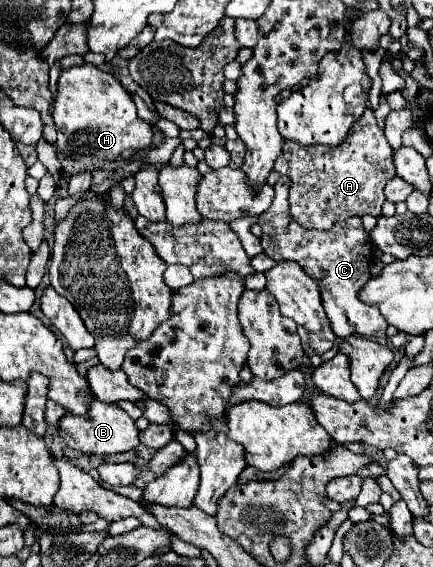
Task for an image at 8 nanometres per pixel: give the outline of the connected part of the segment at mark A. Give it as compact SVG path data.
M369 108L355 126L351 126L347 138L339 146L297 146L285 142L283 152L275 162L275 170L291 180L291 216L301 226L315 230L327 230L335 222L343 222L351 216L381 216L381 206L385 202L383 188L391 178L395 178L393 150Z

